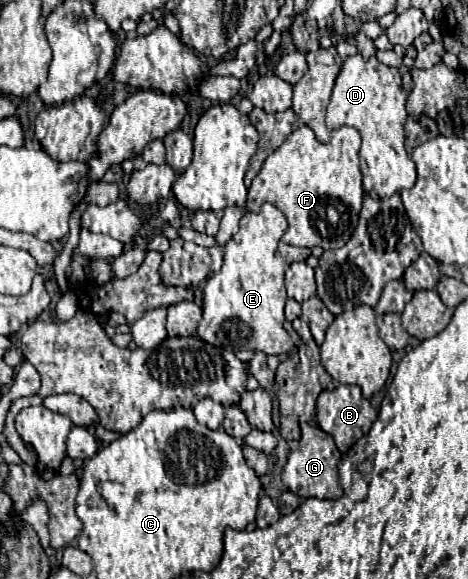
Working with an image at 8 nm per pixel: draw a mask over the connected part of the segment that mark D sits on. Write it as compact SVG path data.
M356 53L352 57L344 59L342 69L340 69L334 89L332 89L330 105L326 109L326 125L330 129L350 125L360 131L360 135L362 135L360 169L362 169L362 177L364 177L364 191L376 199L394 195L396 191L402 191L402 189L410 189L416 183L416 167L404 149L404 129L402 127L406 121L406 109L404 109L406 99L408 99L408 93L402 87L400 71L396 67L388 67L388 65L380 63L374 55L370 59L364 59L360 53Z

